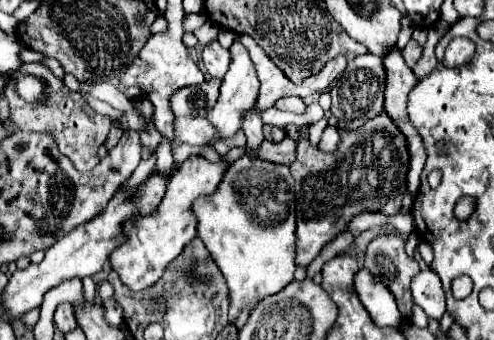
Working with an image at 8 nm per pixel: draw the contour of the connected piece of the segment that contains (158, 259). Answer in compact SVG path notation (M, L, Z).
M189 157L177 167L173 177L167 183L163 201L159 203L153 215L137 215L123 223L125 241L109 255L111 269L119 279L133 291L143 291L157 283L165 273L167 265L181 253L181 249L197 237L197 219L191 211L191 203L199 195L211 195L223 179L227 163L211 163L203 157Z

